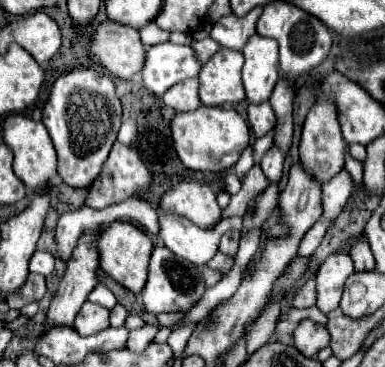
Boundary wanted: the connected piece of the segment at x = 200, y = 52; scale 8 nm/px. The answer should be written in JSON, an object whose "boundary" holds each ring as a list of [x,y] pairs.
{"boundary":[[[203,38],[203,40],[193,40],[191,42],[191,48],[195,52],[195,58],[205,64],[217,50],[219,50],[219,44],[213,42],[213,38]]]}

